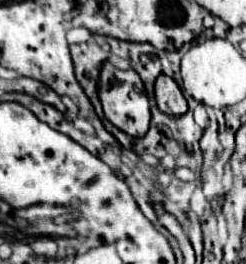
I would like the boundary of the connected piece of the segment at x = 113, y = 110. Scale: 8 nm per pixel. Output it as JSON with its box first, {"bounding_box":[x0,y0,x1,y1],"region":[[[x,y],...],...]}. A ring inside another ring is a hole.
{"bounding_box":[97,62,151,138],"region":[[[103,62],[101,74],[99,74],[97,92],[99,92],[99,100],[101,100],[101,106],[103,106],[105,118],[113,126],[117,126],[119,130],[123,130],[125,134],[129,134],[133,138],[139,138],[139,136],[145,136],[147,134],[149,120],[151,120],[149,98],[145,94],[145,88],[143,88],[143,82],[141,82],[139,74],[133,68],[119,70],[111,62]]]}

